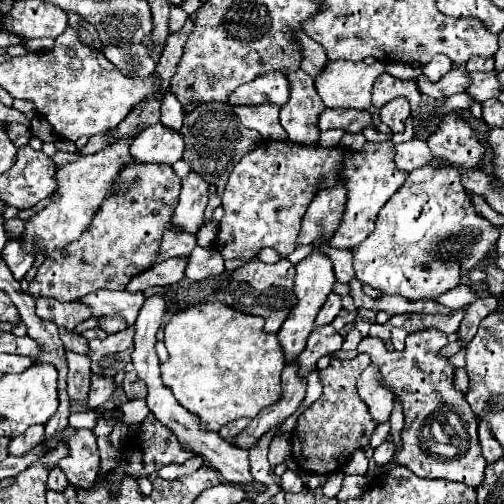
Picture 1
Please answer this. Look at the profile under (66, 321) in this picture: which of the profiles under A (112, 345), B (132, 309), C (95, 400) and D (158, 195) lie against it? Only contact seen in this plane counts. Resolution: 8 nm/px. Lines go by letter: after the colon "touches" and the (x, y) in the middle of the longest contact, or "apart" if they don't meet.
A: apart
B: touches (88, 306)
C: apart
D: touches (56, 299)

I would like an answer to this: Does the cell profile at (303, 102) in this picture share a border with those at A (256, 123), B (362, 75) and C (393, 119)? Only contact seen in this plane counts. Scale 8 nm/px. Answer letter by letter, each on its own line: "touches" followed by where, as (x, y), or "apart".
A: touches (280, 123)
B: touches (318, 94)
C: apart

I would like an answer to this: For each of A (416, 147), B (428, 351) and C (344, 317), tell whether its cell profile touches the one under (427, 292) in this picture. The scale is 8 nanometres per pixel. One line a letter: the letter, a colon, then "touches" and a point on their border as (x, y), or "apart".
A: touches (429, 149)
B: apart
C: apart

